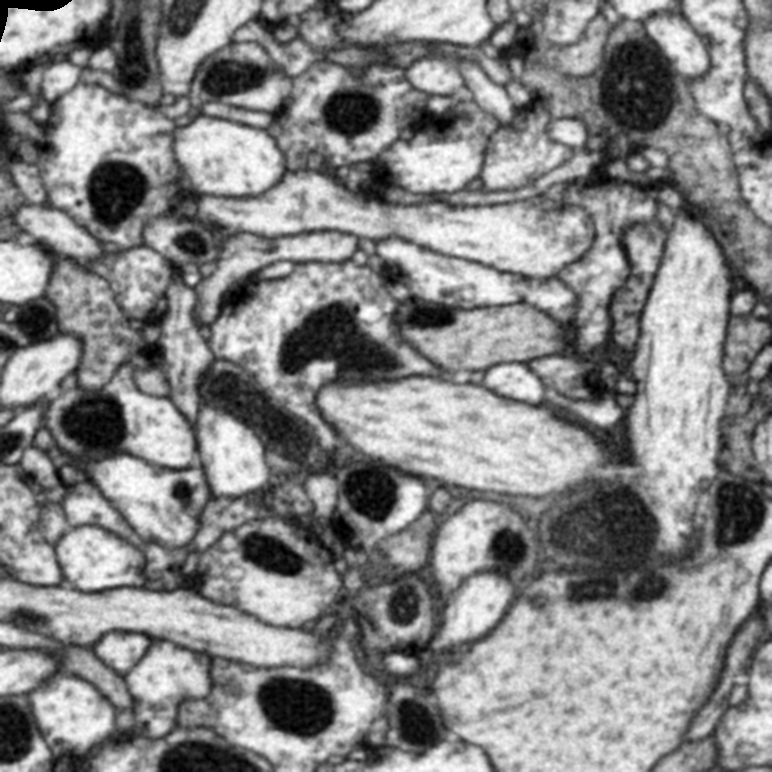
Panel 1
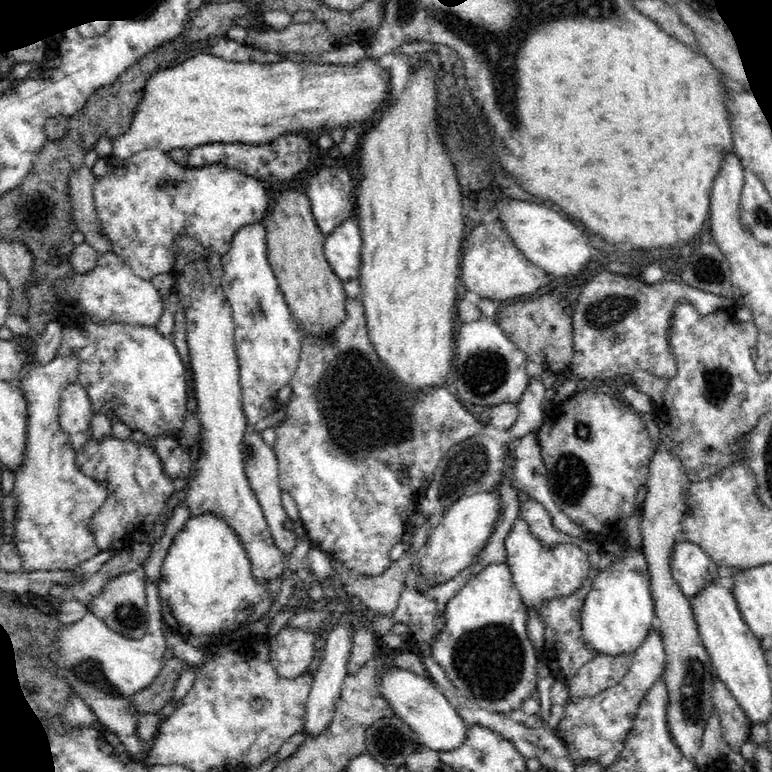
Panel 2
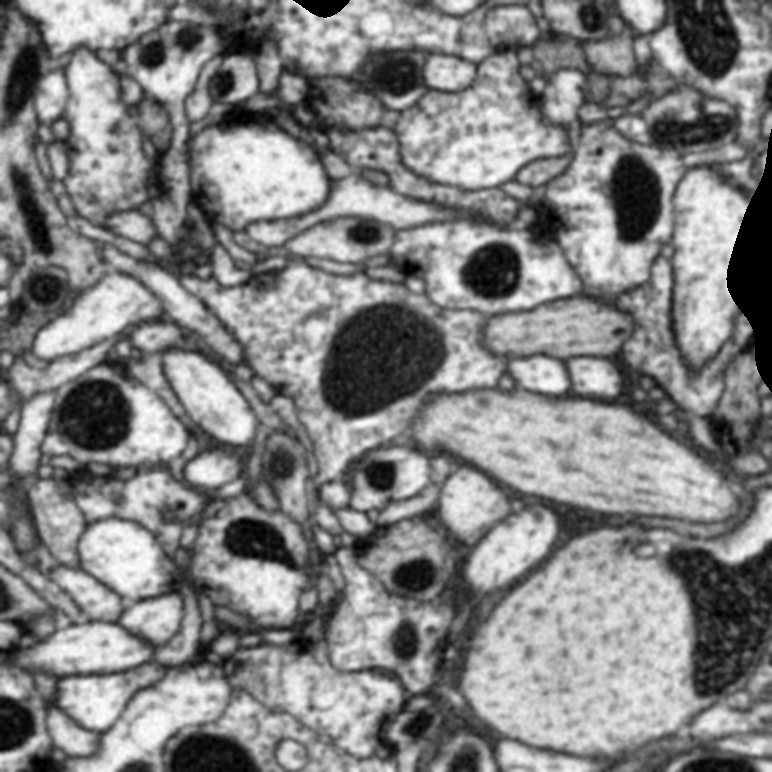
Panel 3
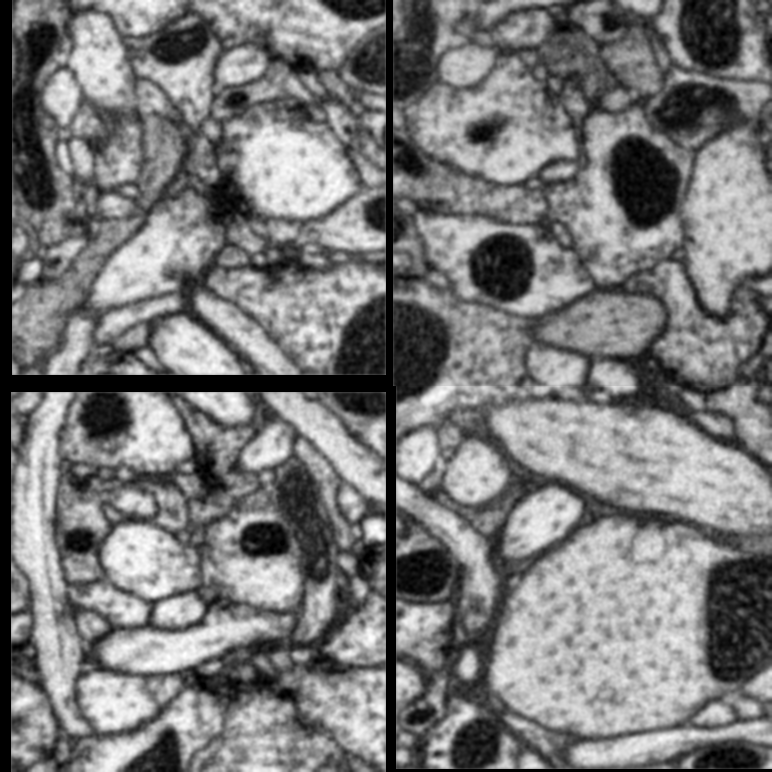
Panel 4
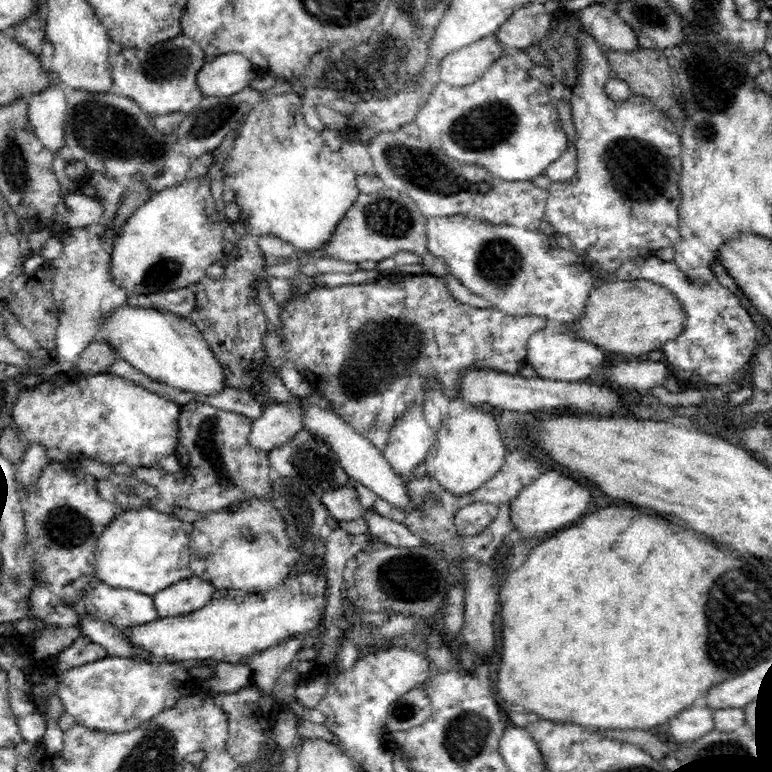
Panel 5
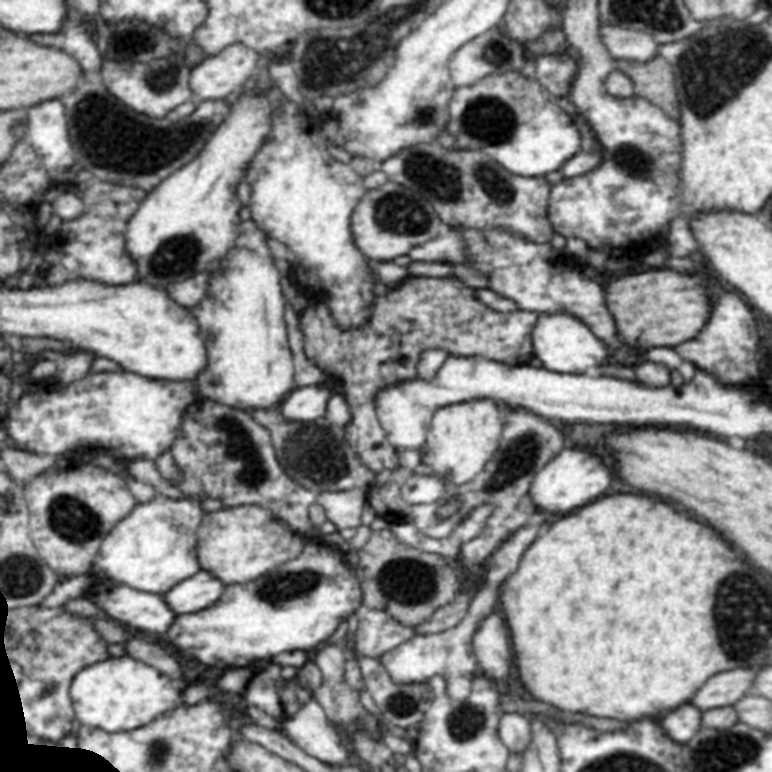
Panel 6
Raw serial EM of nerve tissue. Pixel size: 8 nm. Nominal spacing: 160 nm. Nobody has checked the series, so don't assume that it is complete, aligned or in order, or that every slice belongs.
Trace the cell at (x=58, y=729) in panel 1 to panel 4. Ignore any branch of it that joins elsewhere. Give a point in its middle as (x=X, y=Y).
(x=113, y=702)

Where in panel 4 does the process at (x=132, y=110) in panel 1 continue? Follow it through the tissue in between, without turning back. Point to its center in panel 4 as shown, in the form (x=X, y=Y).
(x=99, y=59)

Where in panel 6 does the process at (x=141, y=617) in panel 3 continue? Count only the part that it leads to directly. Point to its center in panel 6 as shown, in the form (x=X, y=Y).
(x=195, y=594)

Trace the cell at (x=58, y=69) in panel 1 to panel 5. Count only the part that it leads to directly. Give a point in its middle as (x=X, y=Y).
(x=47, y=111)

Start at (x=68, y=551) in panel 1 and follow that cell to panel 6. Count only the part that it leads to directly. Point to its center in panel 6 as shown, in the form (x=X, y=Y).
(x=155, y=547)

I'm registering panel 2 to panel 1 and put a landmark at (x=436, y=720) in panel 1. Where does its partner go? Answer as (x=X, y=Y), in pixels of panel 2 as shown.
(x=698, y=257)

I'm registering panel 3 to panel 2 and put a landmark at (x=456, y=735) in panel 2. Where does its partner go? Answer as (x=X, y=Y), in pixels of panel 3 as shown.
(x=30, y=370)

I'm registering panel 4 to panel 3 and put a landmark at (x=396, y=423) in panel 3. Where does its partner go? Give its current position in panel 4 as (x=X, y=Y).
(x=406, y=419)

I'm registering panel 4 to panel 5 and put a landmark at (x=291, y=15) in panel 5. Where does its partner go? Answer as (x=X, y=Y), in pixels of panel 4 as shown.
(x=302, y=4)

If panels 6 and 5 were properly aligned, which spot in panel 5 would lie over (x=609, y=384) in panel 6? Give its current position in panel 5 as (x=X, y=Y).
(x=609, y=384)

